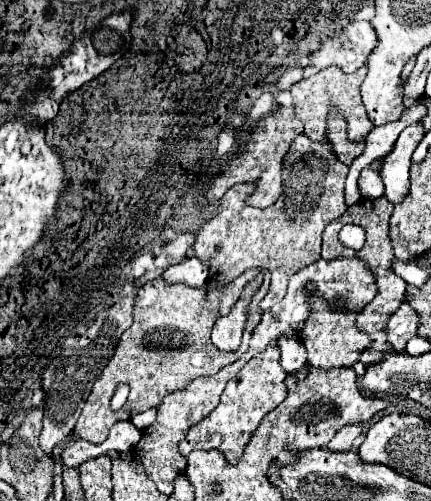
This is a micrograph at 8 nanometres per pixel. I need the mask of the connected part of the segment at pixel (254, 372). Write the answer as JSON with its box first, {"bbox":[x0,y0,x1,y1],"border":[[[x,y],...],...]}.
{"bbox":[178,342,288,464],"border":[[[274,342],[264,352],[256,354],[238,372],[238,376],[228,382],[224,394],[220,396],[220,404],[202,422],[198,422],[196,426],[192,426],[192,430],[188,430],[184,442],[180,442],[178,446],[180,456],[186,458],[192,450],[218,450],[220,454],[224,454],[228,464],[234,464],[236,460],[240,460],[246,448],[246,442],[250,442],[262,418],[270,410],[274,410],[280,402],[284,402],[288,394],[286,384],[284,384],[286,376],[288,374],[280,366],[280,348]]]}

